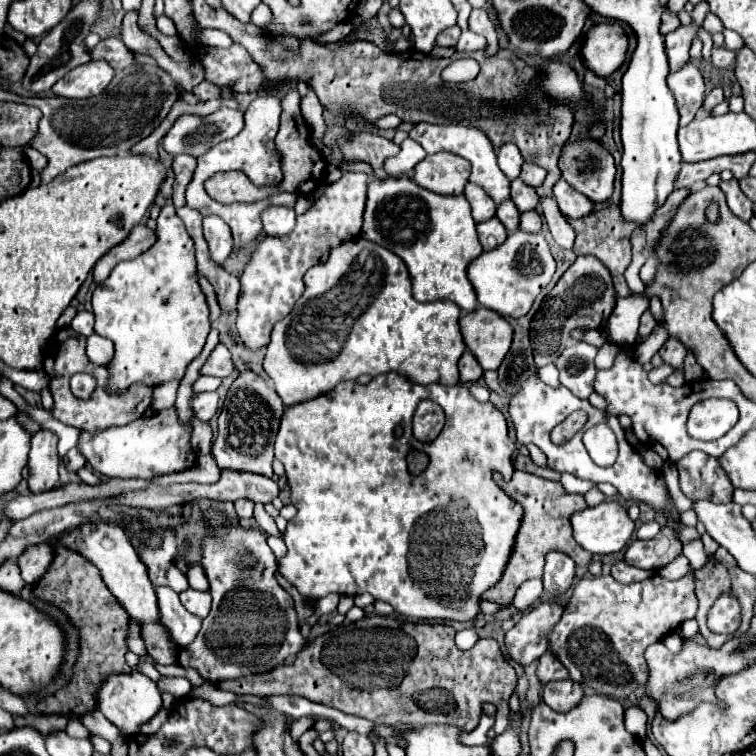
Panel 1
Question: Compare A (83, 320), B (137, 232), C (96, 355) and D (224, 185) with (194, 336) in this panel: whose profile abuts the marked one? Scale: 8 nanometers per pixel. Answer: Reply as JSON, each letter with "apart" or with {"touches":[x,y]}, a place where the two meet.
{"A":{"touches":[94,321]},"B":{"touches":[131,259]},"C":{"touches":[113,346]},"D":"apart"}

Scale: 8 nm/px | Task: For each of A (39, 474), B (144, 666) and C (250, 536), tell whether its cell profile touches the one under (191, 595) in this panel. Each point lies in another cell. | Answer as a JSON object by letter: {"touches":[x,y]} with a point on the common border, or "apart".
{"A":"apart","B":"apart","C":{"touches":[210,605]}}

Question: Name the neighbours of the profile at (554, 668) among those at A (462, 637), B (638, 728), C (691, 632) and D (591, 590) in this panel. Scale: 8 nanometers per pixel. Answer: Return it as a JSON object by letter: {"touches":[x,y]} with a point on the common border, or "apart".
{"A":"apart","B":"apart","C":"apart","D":{"touches":[559,661]}}

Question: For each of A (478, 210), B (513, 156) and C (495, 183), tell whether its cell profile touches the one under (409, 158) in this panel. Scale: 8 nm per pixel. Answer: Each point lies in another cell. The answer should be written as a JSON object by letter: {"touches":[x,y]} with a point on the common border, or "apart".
{"A":"apart","B":"apart","C":{"touches":[419,143]}}

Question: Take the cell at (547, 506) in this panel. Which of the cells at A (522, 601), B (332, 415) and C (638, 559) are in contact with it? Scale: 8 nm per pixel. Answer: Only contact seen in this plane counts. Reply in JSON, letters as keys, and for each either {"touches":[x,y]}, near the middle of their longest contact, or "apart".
{"A":{"touches":[521,584]},"B":{"touches":[520,523]},"C":"apart"}

